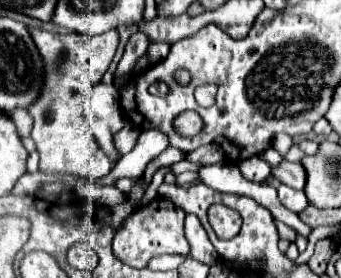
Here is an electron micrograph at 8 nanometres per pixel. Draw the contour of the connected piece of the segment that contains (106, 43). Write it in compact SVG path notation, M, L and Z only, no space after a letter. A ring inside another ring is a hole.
M30 29L34 43L42 49L42 59L46 63L46 83L38 101L28 107L28 113L34 119L32 139L40 153L40 171L44 173L70 173L96 181L112 169L110 159L100 149L96 137L88 131L82 103L96 83L102 81L108 71L112 57L118 47L118 31L106 31L104 35L88 37L84 33L52 33ZM90 173L90 175L84 175Z

